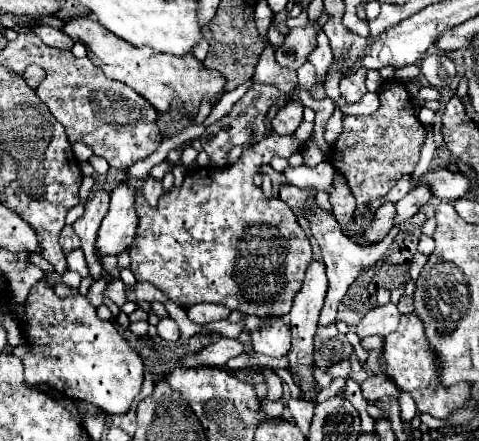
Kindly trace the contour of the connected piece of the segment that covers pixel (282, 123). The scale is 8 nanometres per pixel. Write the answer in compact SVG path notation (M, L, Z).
M290 101L286 107L282 107L276 117L272 119L272 129L278 133L278 135L292 135L298 125L302 123L302 103L294 103Z

